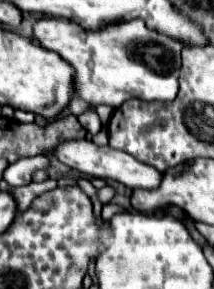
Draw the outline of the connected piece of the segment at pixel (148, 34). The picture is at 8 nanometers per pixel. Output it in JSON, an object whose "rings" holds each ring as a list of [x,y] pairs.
{"rings":[[[42,17],[32,25],[40,47],[56,51],[74,69],[72,89],[90,105],[120,107],[130,97],[144,101],[172,101],[178,93],[178,71],[182,41],[146,27],[142,19],[104,25],[98,31],[86,31],[70,19]]]}

